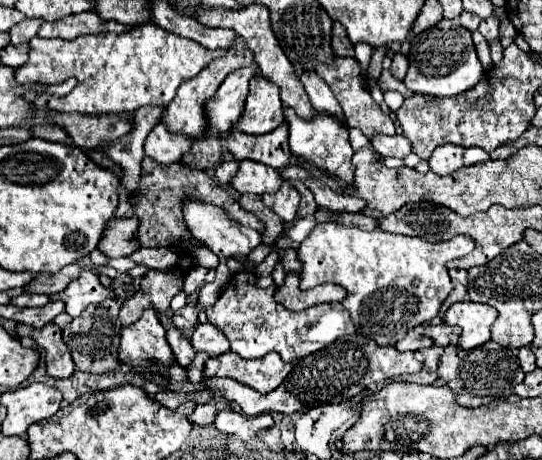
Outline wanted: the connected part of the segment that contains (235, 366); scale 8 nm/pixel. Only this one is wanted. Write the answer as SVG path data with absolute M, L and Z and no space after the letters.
M228 351L226 355L210 357L206 361L206 377L230 377L244 383L260 393L270 393L276 389L286 375L292 371L294 363L284 363L278 353L266 353L260 359L242 359Z

